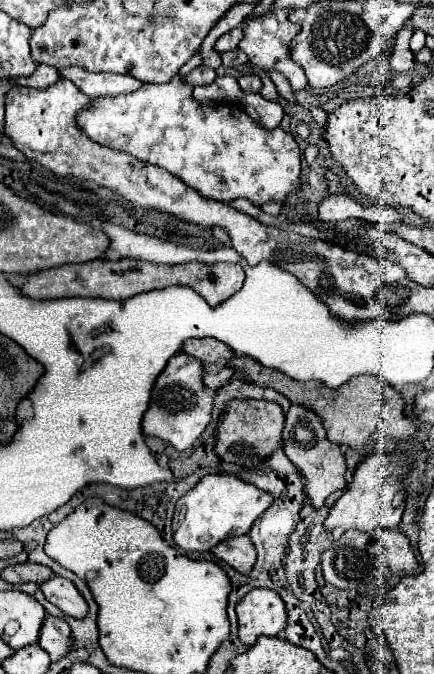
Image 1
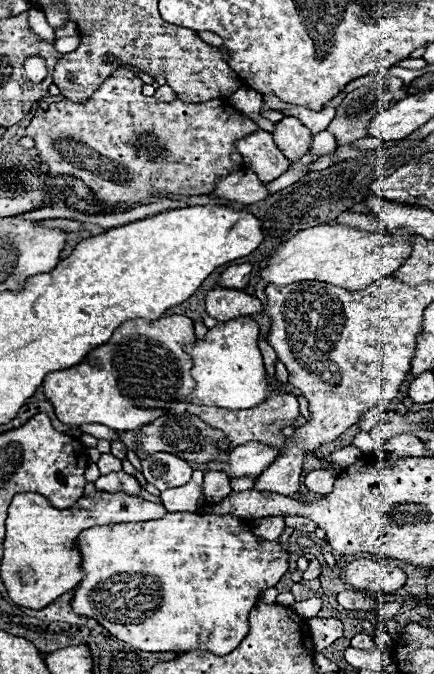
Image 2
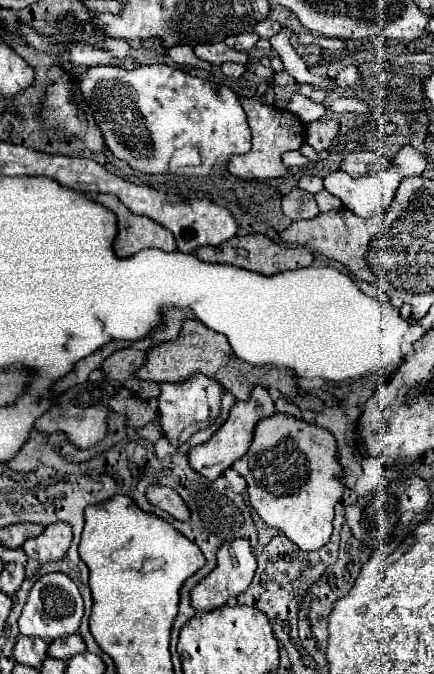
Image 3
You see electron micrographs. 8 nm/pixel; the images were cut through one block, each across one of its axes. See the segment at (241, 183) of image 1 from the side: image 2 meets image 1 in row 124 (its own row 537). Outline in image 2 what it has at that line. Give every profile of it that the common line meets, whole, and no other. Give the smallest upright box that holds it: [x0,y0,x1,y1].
[72,510,290,654]

